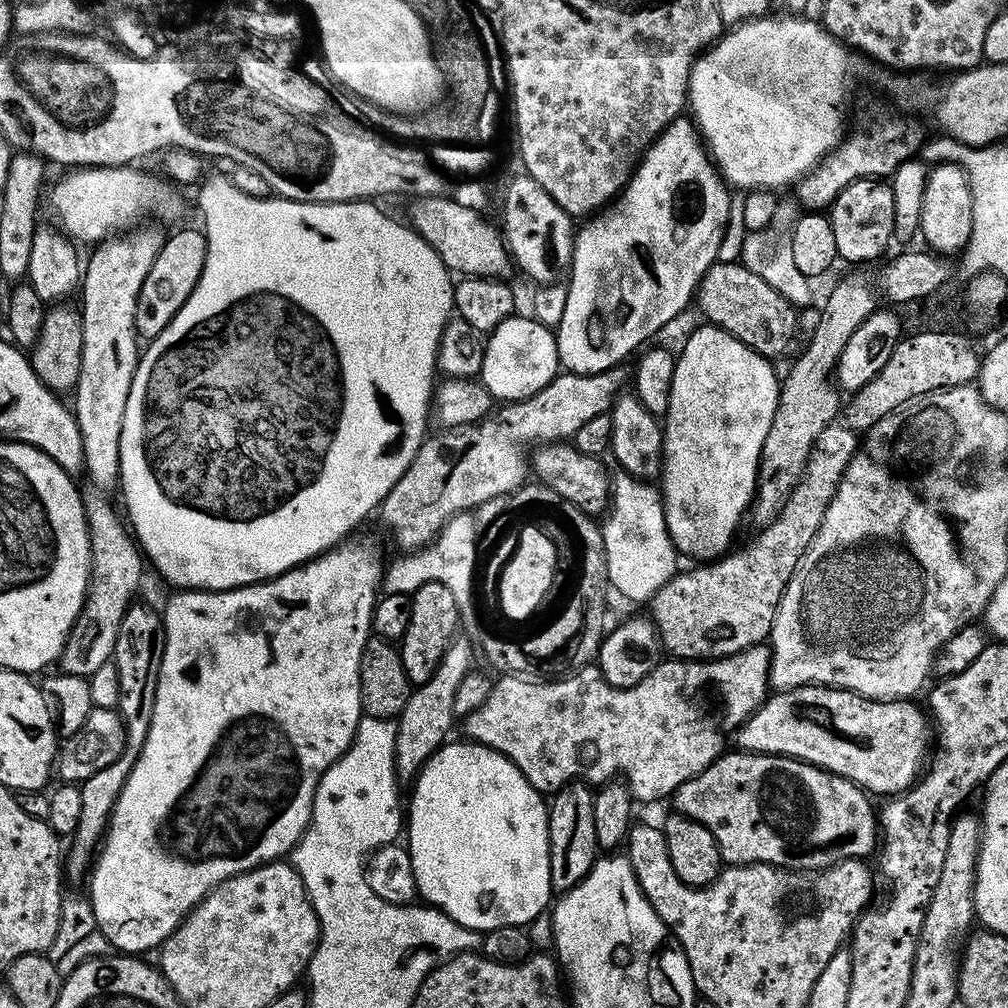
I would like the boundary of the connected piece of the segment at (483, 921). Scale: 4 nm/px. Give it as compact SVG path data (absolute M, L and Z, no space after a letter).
M445 742L421 766L420 773L411 785L411 788L413 787L412 801L409 804L407 801L406 804L406 847L410 854L410 862L414 866L414 878L416 879L416 891L419 899L425 905L438 908L450 918L454 918L454 922L481 934L502 926L531 925L532 921L545 915L546 909L554 900L554 891L551 886L550 850L548 849L548 804L545 797L537 788L530 786L530 782L526 782L522 770L518 770L515 762L506 758L498 750L475 742L452 743Z

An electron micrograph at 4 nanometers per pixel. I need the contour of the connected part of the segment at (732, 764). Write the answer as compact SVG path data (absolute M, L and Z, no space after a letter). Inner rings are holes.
M728 750L716 757L709 768L703 768L692 780L676 789L670 797L671 803L676 803L675 811L681 816L689 816L691 820L702 822L710 834L714 834L714 842L718 842L721 861L728 866L742 864L773 864L775 868L788 868L791 872L818 872L821 868L828 868L834 862L868 858L873 855L878 844L878 812L872 809L873 797L863 788L842 778L833 772L822 770L818 766L808 764L804 760L795 760L789 756L768 756L764 752L745 752L743 750Z

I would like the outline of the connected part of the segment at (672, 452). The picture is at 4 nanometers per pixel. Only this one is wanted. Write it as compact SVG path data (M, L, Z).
M704 322L701 325L689 334L684 349L676 356L670 406L662 424L662 493L666 526L676 551L700 562L711 562L733 547L732 539L754 503L764 443L770 434L770 422L774 422L774 410L780 397L780 380L778 372L776 376L775 370L768 365L771 363L738 342L738 338L714 324Z

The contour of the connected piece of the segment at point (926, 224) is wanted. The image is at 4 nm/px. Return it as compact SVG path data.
M940 162L929 167L926 178L926 194L922 196L919 235L933 253L945 258L956 258L970 242L974 226L974 202L970 194L968 173L955 162Z

